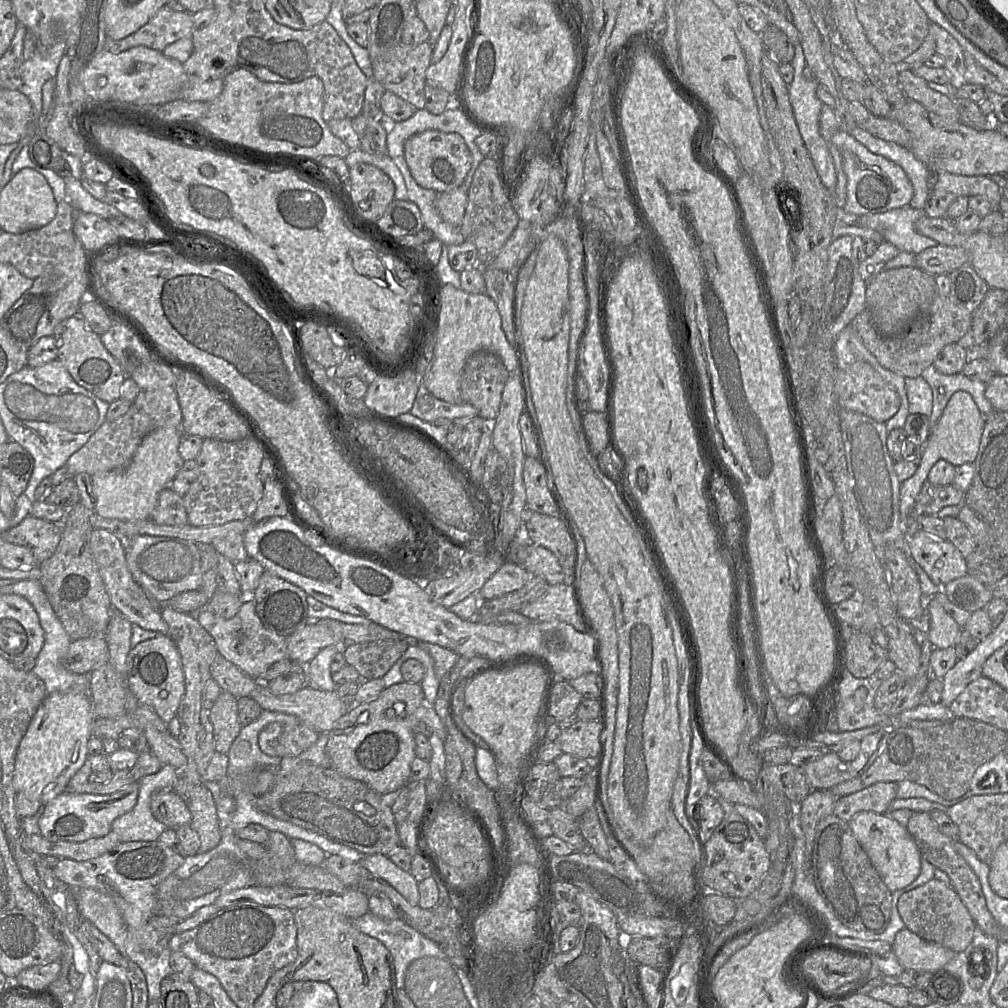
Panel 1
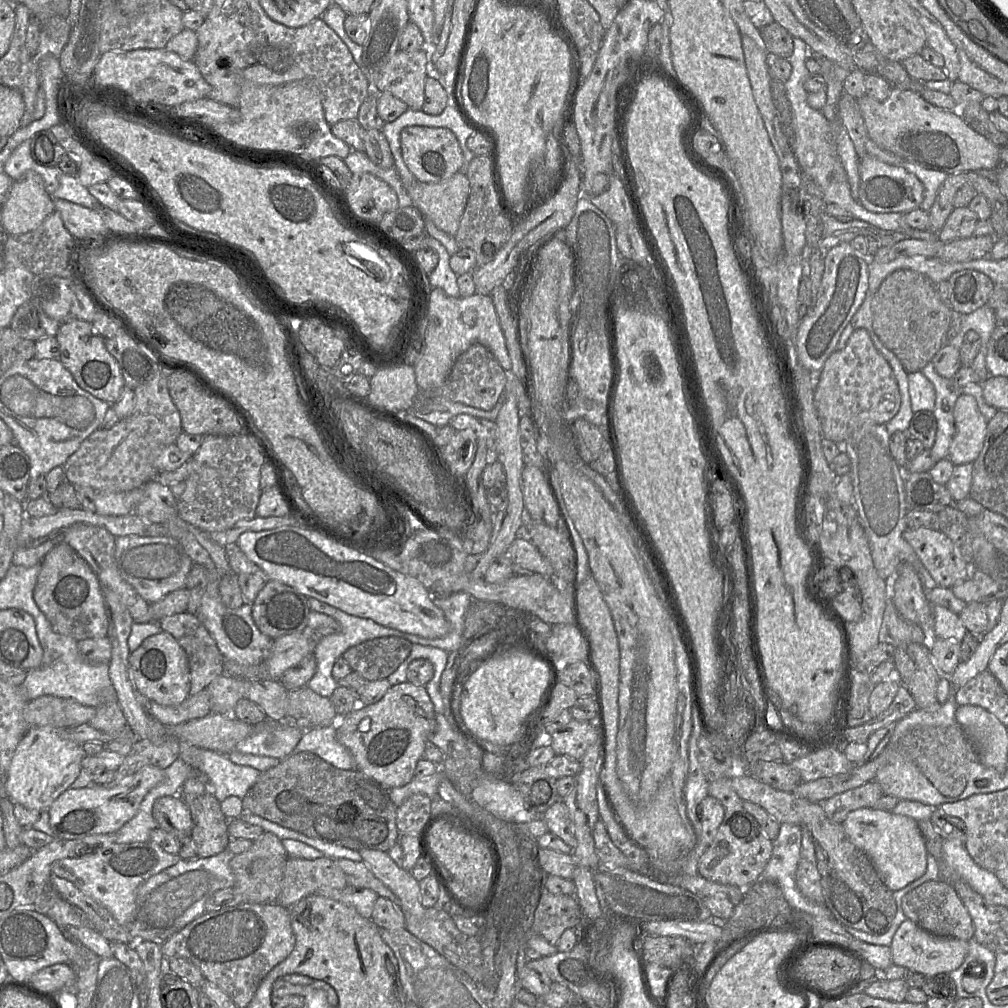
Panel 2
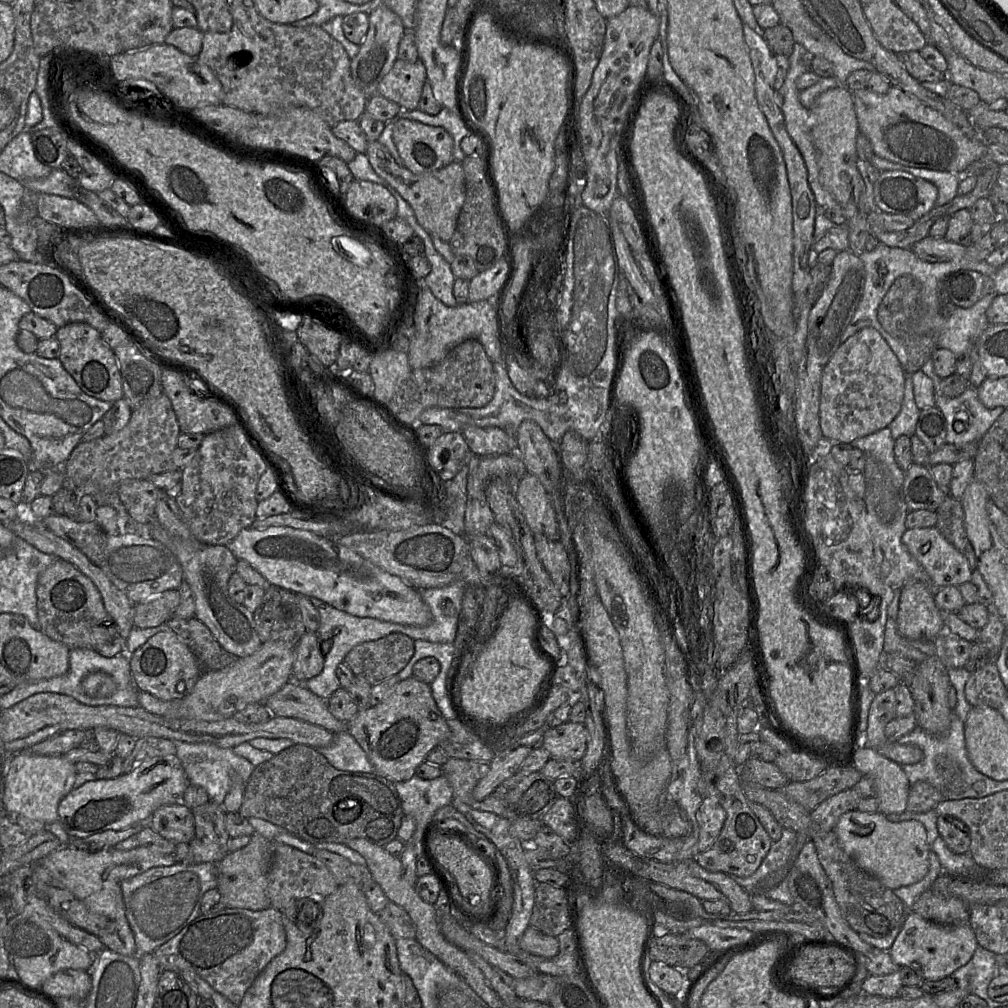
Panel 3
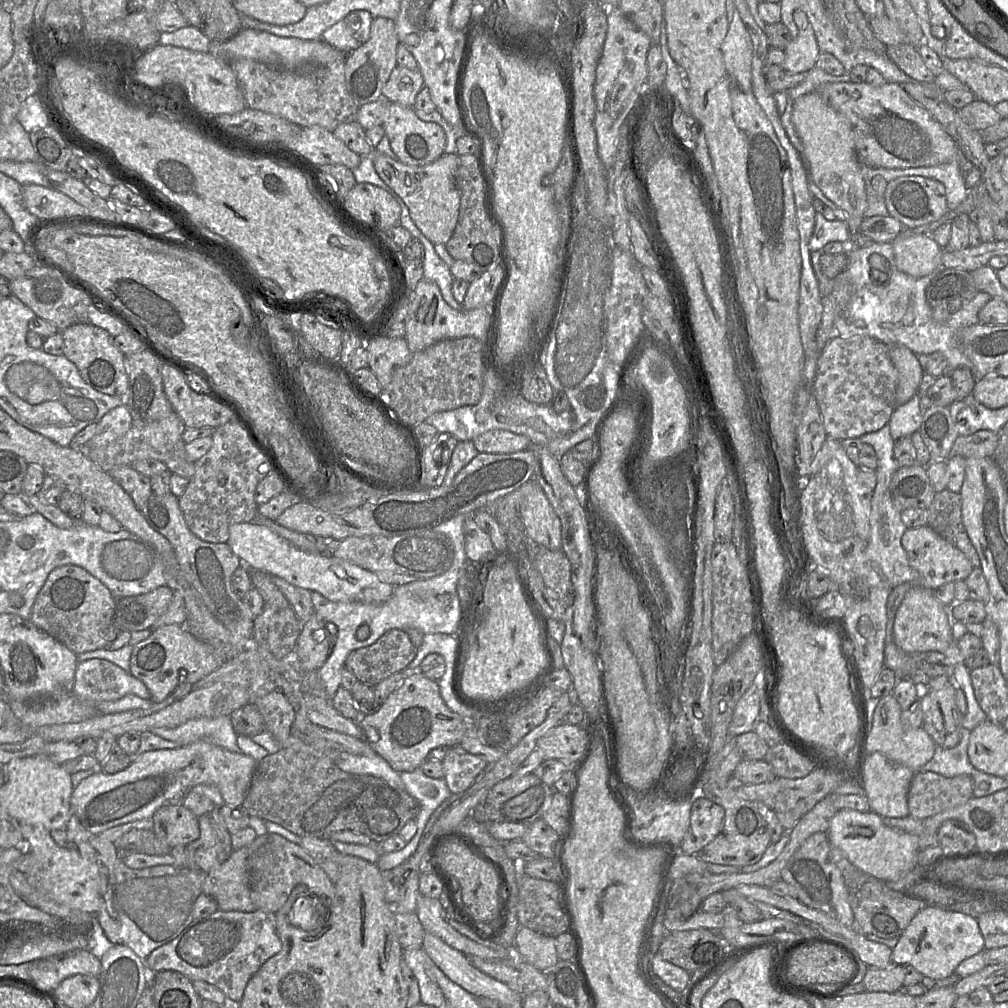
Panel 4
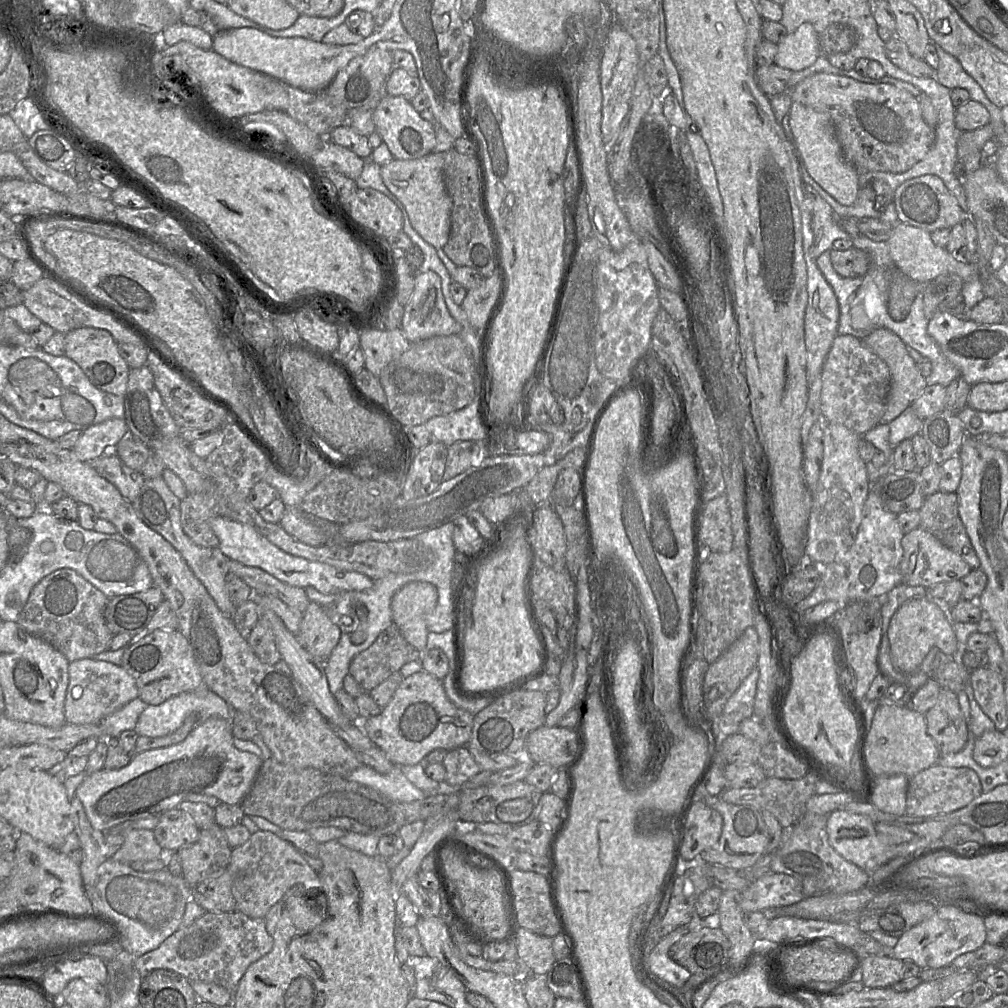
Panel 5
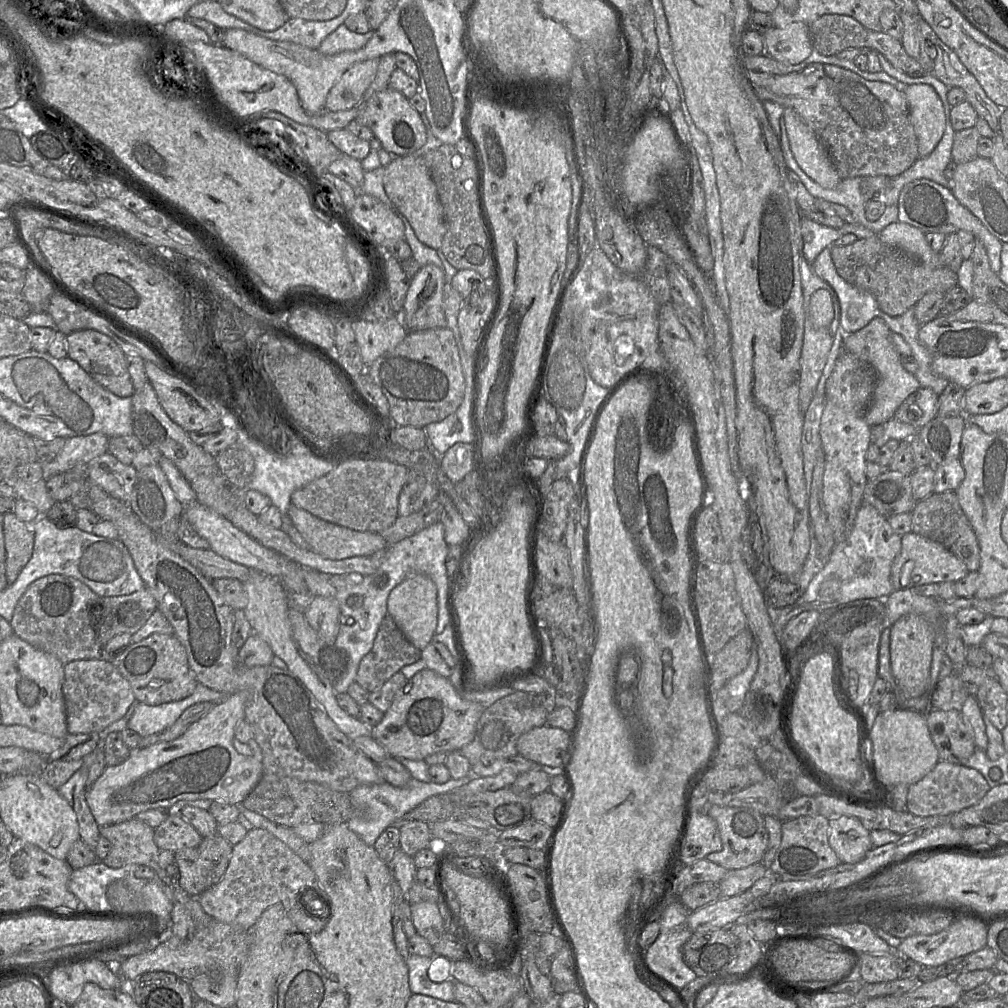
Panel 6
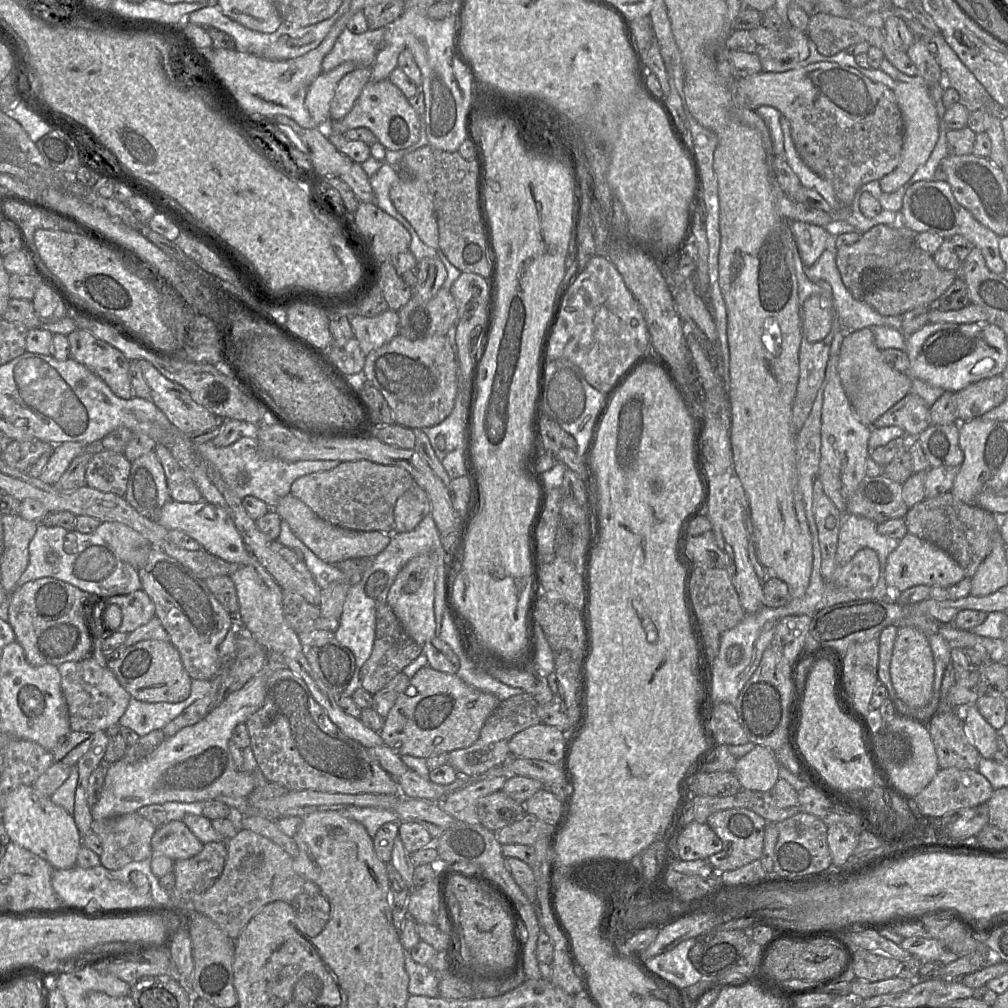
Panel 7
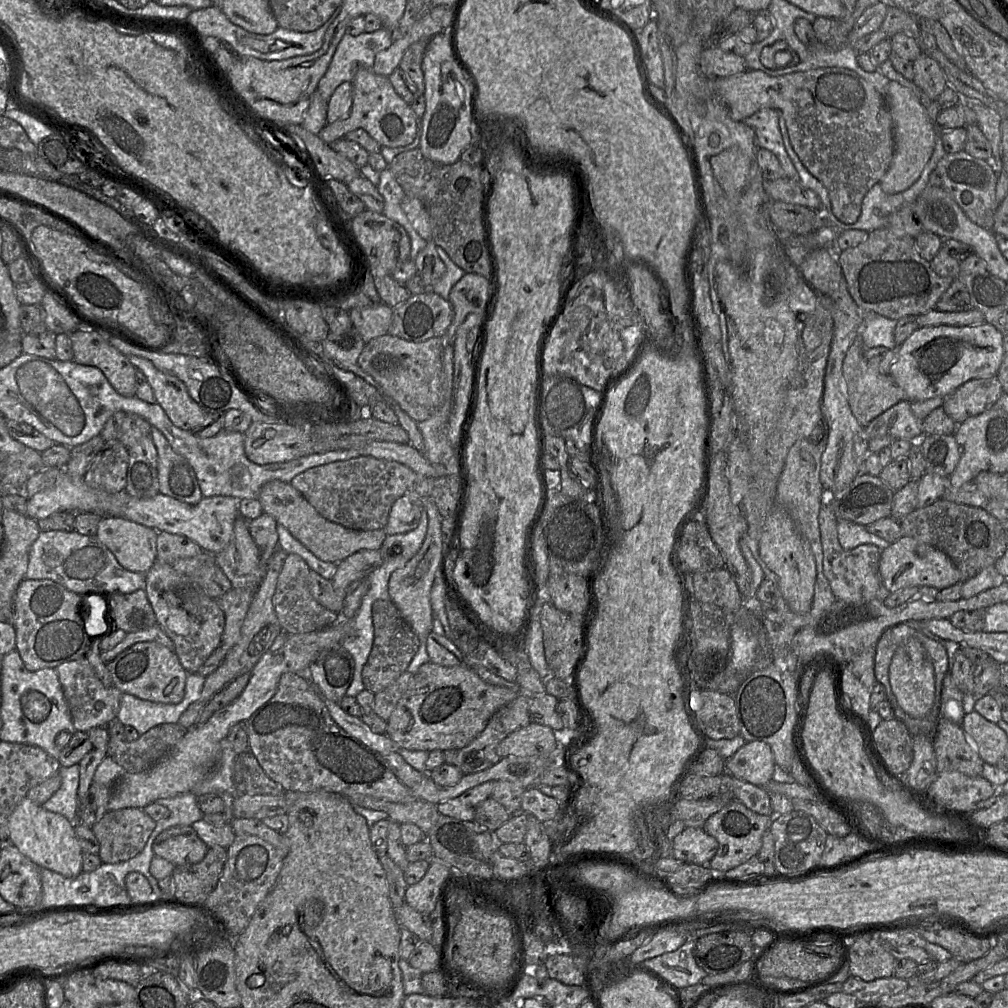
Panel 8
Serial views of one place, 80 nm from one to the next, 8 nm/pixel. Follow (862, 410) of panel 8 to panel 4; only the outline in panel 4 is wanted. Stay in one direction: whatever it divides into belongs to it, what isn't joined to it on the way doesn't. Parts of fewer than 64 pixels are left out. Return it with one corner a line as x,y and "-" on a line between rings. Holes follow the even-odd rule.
888,345
889,357
898,372
896,407
918,393
924,370
917,355
904,345

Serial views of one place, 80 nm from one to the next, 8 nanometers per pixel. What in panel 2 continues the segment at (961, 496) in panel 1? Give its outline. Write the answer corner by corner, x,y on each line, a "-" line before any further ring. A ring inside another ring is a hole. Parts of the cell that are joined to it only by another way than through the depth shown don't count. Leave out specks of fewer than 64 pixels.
905,472
904,488
908,510
938,513
954,504
947,487
936,483
928,472

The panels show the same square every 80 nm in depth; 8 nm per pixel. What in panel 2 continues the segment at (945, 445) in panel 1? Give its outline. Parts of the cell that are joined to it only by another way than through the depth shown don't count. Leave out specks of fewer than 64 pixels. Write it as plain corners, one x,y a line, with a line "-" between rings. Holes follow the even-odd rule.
960,395
952,409
955,432
947,458
953,465
973,463
986,435
987,421
972,395

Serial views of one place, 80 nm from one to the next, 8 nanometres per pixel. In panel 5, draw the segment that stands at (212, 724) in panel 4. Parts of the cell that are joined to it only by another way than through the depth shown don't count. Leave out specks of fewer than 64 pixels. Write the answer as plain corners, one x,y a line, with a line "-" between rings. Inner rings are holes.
202,684
193,691
174,696
161,704
147,705
139,716
134,730
139,736
163,737
175,732
190,715
196,715
199,724
211,717
221,717
231,721
232,712
232,708
223,698

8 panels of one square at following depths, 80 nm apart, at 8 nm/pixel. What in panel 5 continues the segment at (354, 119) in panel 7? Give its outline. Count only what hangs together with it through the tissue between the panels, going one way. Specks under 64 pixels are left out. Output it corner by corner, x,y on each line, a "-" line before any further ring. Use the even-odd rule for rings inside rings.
384,96
373,112
376,132
387,145
395,159
412,160
431,153
436,146
433,125
421,118
411,102
402,96

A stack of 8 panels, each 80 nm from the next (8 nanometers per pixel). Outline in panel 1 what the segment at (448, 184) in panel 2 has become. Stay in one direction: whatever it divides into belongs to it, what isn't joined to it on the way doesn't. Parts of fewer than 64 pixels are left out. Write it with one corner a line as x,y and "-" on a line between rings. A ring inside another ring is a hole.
469,170
464,183
451,191
438,193
435,207
442,219
453,225
462,225
468,200
468,190
476,170

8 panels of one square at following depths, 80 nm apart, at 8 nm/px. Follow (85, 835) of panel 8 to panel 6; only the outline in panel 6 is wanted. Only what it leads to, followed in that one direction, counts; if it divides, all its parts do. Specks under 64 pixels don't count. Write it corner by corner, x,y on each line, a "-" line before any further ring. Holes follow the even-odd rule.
134,817
124,822
100,827
99,831
101,837
94,848
99,861
111,868
121,868
129,864
151,866
163,875
164,870
158,865
161,850
154,841
154,828

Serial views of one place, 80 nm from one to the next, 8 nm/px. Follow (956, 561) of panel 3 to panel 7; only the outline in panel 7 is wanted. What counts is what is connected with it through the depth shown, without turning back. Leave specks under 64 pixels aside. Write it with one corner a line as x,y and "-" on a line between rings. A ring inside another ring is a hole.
907,534
887,558
885,580
892,592
901,592
912,586
927,585
948,588
965,578
959,564
945,551
915,535

